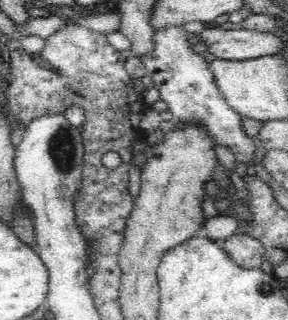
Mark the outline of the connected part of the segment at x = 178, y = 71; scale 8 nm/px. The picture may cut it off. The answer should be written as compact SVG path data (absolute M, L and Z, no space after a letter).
M166 25L156 29L152 35L154 51L147 57L138 58L146 68L146 75L152 77L153 85L160 94L160 99L167 103L167 109L172 112L172 121L193 123L205 127L213 139L220 145L230 148L235 159L245 165L253 165L254 145L253 138L246 135L242 129L240 114L236 113L219 92L216 80L209 70L208 63L200 57L190 46L190 32L186 32L180 25Z

